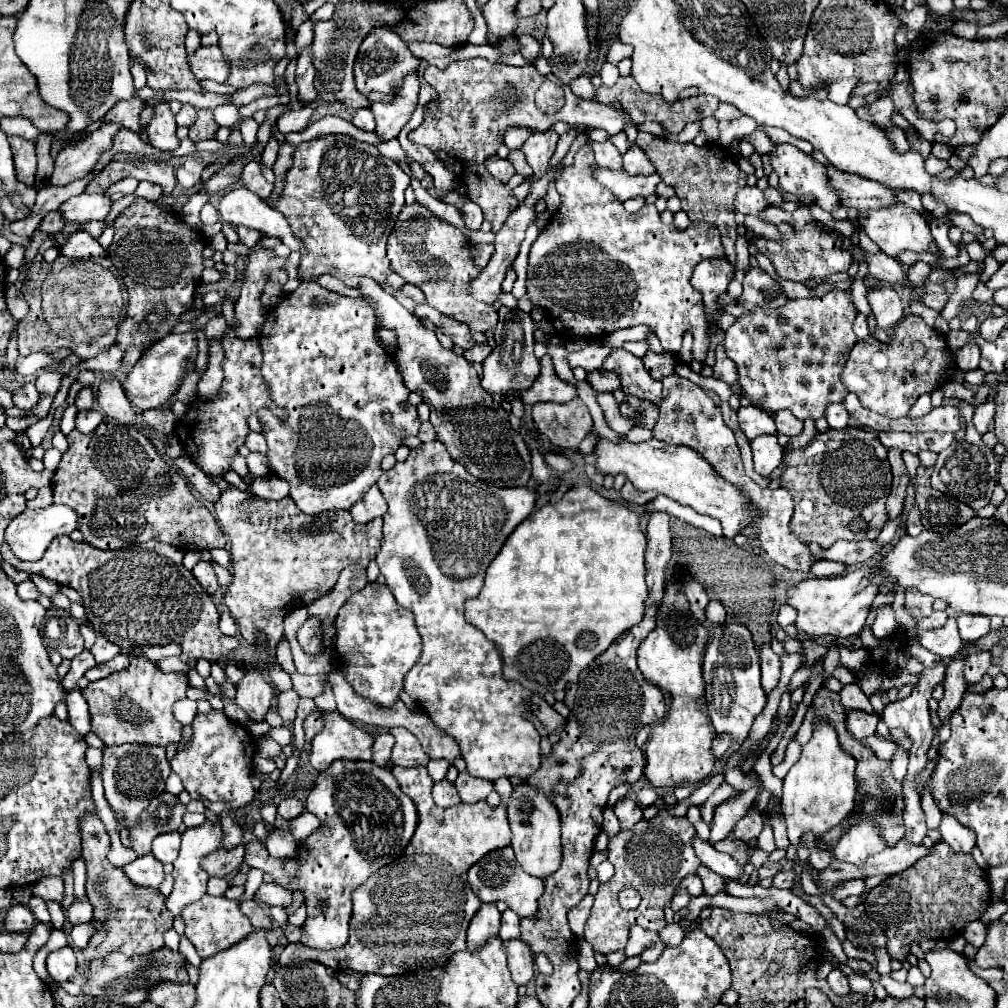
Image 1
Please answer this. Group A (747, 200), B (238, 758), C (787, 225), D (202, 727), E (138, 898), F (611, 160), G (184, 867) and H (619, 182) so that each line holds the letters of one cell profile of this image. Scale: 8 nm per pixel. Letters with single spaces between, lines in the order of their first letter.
A
B D
C
E
F
G
H

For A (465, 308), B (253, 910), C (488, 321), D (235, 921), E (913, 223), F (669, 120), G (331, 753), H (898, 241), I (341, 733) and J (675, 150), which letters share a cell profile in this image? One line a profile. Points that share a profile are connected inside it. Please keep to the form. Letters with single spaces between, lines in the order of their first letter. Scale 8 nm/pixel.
A C
B
D
E H
F
G I
J

